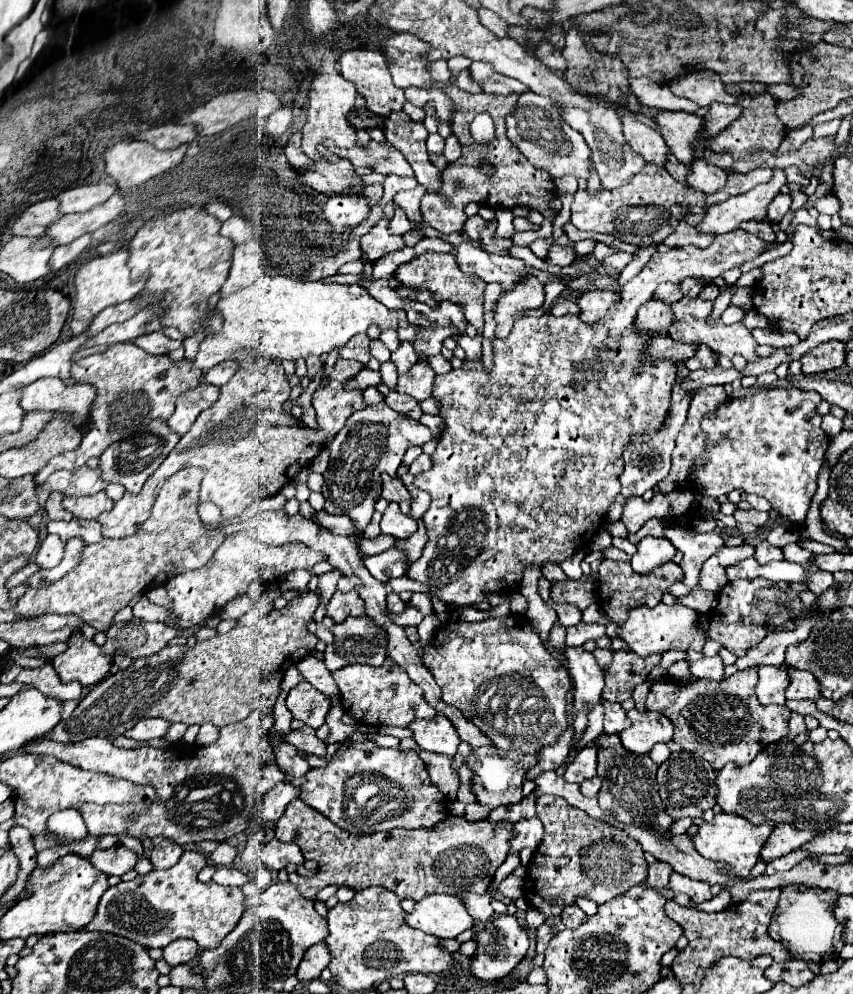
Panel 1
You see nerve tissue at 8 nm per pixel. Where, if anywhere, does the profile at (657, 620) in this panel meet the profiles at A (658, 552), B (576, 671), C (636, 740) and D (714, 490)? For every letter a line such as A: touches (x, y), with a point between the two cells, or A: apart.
A: apart
B: apart
C: apart
D: apart

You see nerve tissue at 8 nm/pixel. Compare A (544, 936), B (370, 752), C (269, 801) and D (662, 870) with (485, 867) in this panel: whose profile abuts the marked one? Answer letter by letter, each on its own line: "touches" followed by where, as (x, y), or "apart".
A: apart
B: touches (365, 833)
C: touches (286, 808)
D: apart

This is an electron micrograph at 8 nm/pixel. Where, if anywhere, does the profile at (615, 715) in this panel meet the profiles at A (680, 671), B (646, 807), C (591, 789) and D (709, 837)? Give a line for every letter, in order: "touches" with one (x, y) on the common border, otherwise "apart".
A: apart
B: touches (611, 735)
C: apart
D: apart

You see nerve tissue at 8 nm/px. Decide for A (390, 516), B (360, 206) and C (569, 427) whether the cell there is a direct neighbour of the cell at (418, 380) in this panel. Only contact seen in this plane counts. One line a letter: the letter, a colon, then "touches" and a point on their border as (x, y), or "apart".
A: apart
B: apart
C: touches (432, 385)

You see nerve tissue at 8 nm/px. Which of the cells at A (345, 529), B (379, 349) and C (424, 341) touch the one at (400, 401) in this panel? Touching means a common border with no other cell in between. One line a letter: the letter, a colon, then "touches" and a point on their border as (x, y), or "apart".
A: apart
B: apart
C: apart

